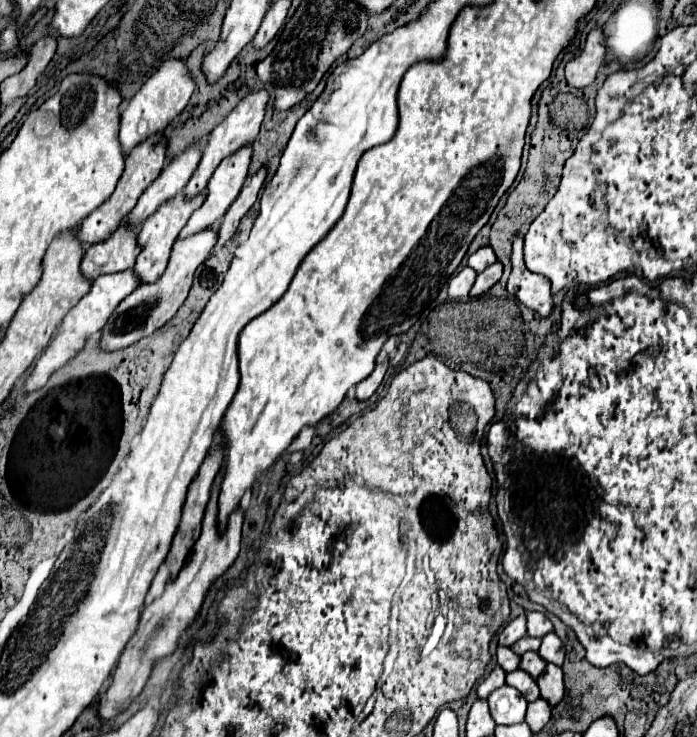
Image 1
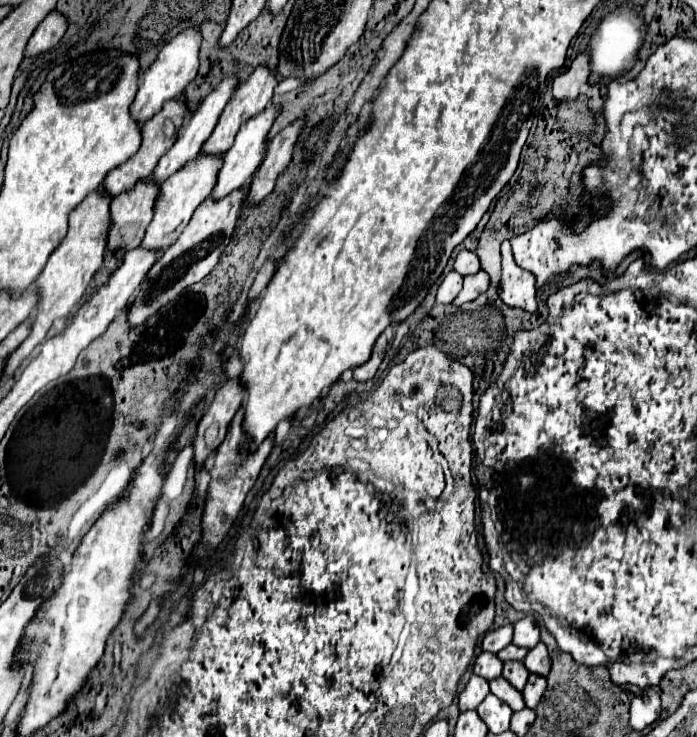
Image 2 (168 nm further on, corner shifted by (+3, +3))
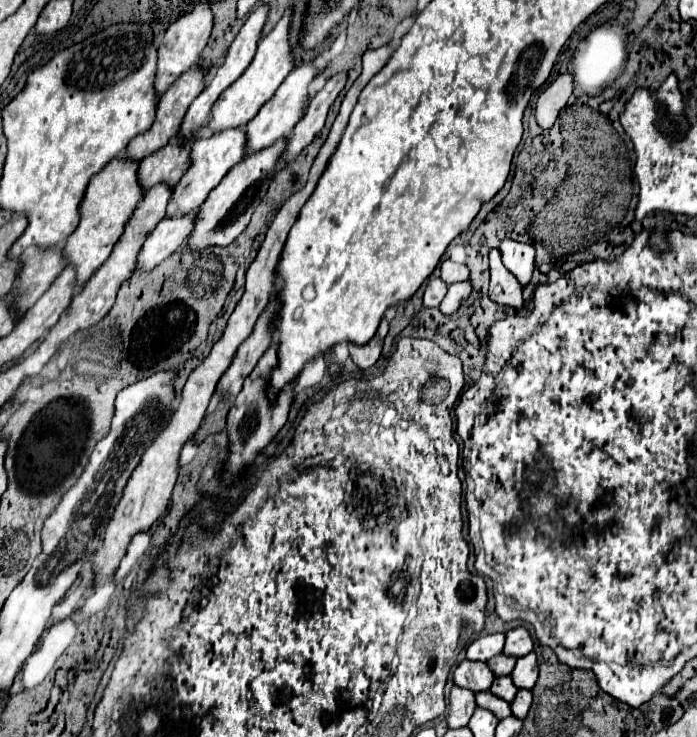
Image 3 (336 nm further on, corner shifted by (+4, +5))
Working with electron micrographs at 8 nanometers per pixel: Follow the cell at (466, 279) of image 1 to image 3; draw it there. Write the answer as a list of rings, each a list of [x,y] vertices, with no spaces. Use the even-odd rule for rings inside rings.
[[[440,277],[432,279],[424,291],[424,307],[438,307],[448,291],[448,283],[444,283]]]

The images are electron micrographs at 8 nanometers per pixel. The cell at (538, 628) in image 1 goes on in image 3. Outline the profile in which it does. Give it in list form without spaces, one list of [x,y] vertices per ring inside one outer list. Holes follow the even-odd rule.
[[[514,627],[506,633],[506,645],[504,645],[504,653],[506,655],[514,655],[514,657],[522,657],[526,653],[532,651],[532,637],[528,633],[526,627]]]

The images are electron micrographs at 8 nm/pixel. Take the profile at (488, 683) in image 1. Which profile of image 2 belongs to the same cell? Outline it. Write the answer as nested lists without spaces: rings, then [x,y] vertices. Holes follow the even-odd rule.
[[[471,675],[465,689],[457,697],[459,699],[459,711],[477,709],[477,705],[487,697],[487,693],[489,693],[489,681],[481,679],[477,675]]]

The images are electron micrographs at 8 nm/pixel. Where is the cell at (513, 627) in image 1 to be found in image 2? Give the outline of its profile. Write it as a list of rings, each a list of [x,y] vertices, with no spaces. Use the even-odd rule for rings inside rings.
[[[503,625],[485,635],[481,649],[489,651],[489,653],[499,653],[501,649],[505,649],[511,643],[511,637],[513,637],[513,625]]]

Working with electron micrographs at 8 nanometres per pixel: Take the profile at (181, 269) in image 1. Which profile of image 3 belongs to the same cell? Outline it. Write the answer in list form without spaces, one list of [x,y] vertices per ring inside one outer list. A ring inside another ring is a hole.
[[[284,139],[276,141],[272,147],[260,151],[260,153],[250,153],[246,159],[242,159],[238,165],[234,165],[226,173],[226,177],[210,191],[206,201],[196,209],[194,229],[184,245],[190,253],[202,251],[208,245],[230,245],[246,229],[254,209],[258,207],[260,199],[268,191],[268,183],[274,177],[274,167],[280,157],[280,151],[284,151]]]

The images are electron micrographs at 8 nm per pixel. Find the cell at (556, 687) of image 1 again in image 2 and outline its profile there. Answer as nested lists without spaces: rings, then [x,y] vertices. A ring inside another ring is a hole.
[[[529,675],[529,681],[527,681],[525,689],[523,689],[525,705],[527,705],[529,709],[535,709],[535,707],[537,707],[539,699],[541,699],[541,695],[543,695],[543,691],[545,691],[545,687],[547,687],[547,681],[545,681],[545,679],[541,679],[541,677],[537,677],[537,675]]]

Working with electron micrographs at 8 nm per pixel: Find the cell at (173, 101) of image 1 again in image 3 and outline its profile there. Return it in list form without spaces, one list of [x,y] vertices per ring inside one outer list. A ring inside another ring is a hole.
[[[196,5],[196,9],[192,13],[186,13],[184,17],[180,17],[178,21],[174,21],[168,27],[168,31],[164,33],[164,37],[158,45],[158,71],[156,71],[156,81],[154,81],[156,97],[160,97],[182,73],[186,73],[188,69],[192,69],[198,63],[200,53],[208,43],[210,31],[212,31],[210,5]]]

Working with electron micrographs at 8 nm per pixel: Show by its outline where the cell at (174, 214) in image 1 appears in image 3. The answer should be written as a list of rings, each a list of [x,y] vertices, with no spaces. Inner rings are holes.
[[[226,129],[220,135],[202,137],[202,139],[194,141],[192,151],[190,151],[190,165],[188,165],[186,173],[182,175],[180,183],[172,191],[166,217],[188,215],[190,211],[194,211],[196,205],[200,205],[200,201],[204,201],[204,197],[216,187],[216,183],[220,183],[220,177],[224,177],[224,173],[232,165],[240,163],[242,157],[244,157],[244,129],[232,129],[232,131]]]

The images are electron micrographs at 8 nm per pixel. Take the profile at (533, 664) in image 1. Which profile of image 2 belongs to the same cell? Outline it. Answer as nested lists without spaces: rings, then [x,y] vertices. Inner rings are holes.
[[[505,661],[503,665],[503,679],[507,679],[509,683],[513,683],[513,687],[517,687],[517,691],[523,691],[529,671],[523,667],[521,661]]]

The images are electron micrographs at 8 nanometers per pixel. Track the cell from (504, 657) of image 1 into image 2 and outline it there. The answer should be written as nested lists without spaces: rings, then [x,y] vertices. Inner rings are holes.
[[[481,653],[473,663],[473,673],[489,681],[501,677],[501,671],[503,671],[503,663],[493,653]]]

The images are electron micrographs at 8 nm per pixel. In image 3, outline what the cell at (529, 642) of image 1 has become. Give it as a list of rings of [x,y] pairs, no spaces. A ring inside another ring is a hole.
[[[500,653],[500,655],[496,655],[496,657],[492,657],[488,661],[488,667],[496,675],[510,675],[512,669],[514,669],[514,665],[516,665],[516,657],[510,657],[510,655],[504,655],[504,653]]]

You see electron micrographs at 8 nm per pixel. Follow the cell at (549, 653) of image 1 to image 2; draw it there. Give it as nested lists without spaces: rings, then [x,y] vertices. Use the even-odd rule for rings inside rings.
[[[537,643],[529,653],[527,657],[523,659],[523,665],[535,673],[535,675],[541,675],[541,677],[547,677],[549,675],[549,669],[551,669],[551,659],[549,659],[549,653],[547,653],[547,647],[543,643]]]

